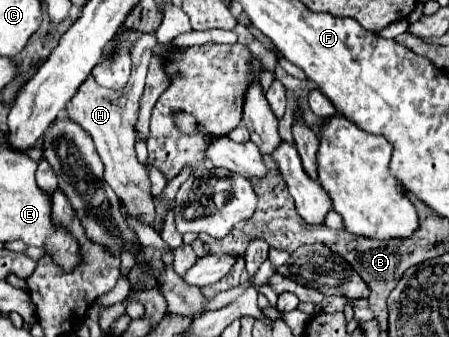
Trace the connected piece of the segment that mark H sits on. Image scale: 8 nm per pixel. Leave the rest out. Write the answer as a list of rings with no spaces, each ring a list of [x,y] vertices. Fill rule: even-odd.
[[[143,34],[133,50],[131,50],[131,60],[133,60],[133,70],[131,78],[125,86],[125,90],[109,90],[99,86],[91,76],[79,86],[77,94],[69,100],[67,104],[67,114],[73,122],[77,122],[93,140],[95,150],[105,166],[105,182],[113,188],[113,192],[119,196],[119,200],[127,206],[127,212],[137,216],[141,222],[151,224],[155,206],[151,202],[149,194],[149,178],[145,166],[137,160],[135,156],[135,134],[133,134],[133,124],[137,120],[137,110],[139,110],[139,98],[143,94],[145,86],[145,74],[149,60],[153,56],[153,46],[157,44],[155,34]]]

